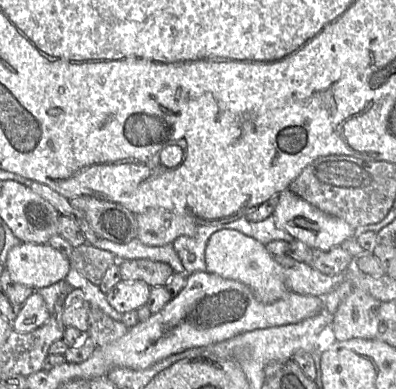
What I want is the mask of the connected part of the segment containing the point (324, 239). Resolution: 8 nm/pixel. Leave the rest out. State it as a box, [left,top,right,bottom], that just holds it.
[273,189,355,251]

